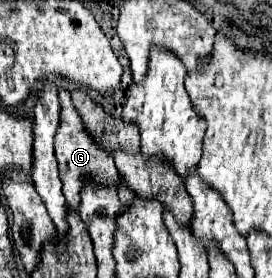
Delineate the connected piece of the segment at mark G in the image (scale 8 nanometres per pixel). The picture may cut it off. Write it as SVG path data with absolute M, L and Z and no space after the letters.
M60 86L58 88L58 98L60 98L60 106L62 106L62 114L60 114L60 126L56 130L56 138L54 138L54 150L56 150L56 160L60 166L60 178L64 184L64 196L66 196L66 206L74 208L80 202L80 190L84 186L82 178L90 178L94 182L108 182L108 184L116 184L118 182L118 170L114 166L114 158L112 152L104 150L86 130L86 126L82 124L80 114L76 112L72 100L70 100L70 92Z

